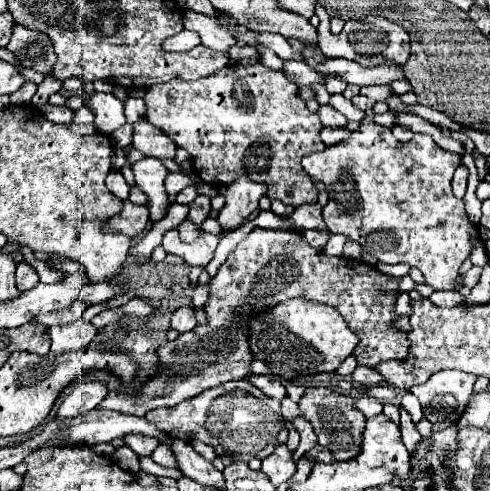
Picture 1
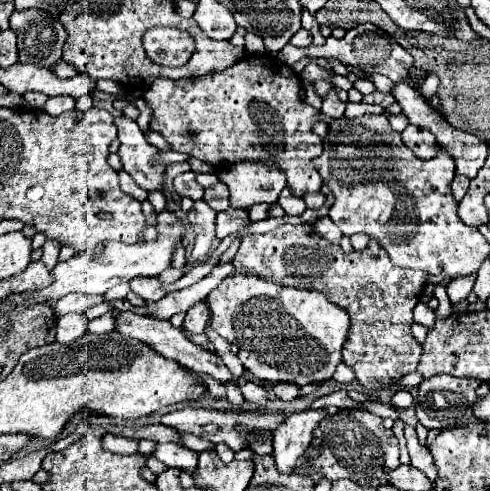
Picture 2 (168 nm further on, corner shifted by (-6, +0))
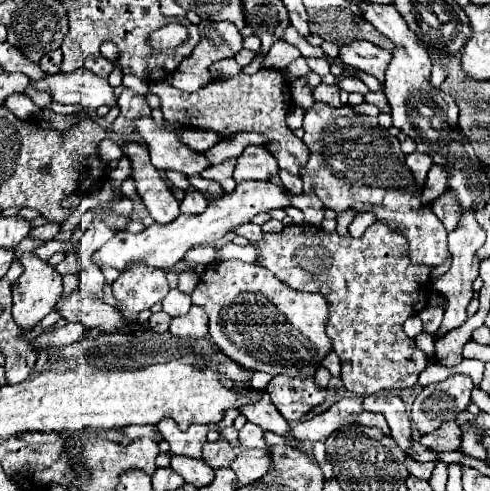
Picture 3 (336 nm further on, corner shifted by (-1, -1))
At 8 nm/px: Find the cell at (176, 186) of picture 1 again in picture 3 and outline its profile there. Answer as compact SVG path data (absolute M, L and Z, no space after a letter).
M179 271L177 277L179 277L179 289L183 293L191 293L199 283L199 277L193 271Z

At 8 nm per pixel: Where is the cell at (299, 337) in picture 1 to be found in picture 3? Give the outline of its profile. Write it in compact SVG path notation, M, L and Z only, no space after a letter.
M243 261L211 263L191 293L191 301L201 305L209 315L211 341L223 351L223 355L247 369L265 371L269 375L315 375L323 357L333 351L331 339L327 339L329 311L323 295L295 291L261 265L249 265Z

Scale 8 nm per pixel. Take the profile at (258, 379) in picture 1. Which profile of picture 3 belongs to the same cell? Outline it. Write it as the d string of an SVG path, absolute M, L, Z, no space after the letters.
M277 375L271 379L271 383L265 389L271 395L271 401L288 422L299 422L309 411L325 401L325 389L317 387L313 377L311 379L293 378L289 375Z

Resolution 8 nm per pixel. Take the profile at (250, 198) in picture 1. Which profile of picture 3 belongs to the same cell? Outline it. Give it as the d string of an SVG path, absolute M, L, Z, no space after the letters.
M249 145L237 159L233 179L235 181L271 181L279 175L279 165L273 155L259 145Z

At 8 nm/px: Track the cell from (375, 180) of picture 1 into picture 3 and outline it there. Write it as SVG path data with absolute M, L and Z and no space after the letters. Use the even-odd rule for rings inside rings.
M315 103L305 113L303 131L303 141L311 151L307 165L301 169L303 191L307 195L315 193L337 217L349 209L355 213L375 213L377 221L387 223L407 239L411 263L437 267L449 259L447 229L435 217L433 205L421 203L427 185L421 187L415 183L399 139L379 127L377 117L359 115L349 105L335 109L325 103ZM395 179L397 187L387 187L387 183L395 183Z

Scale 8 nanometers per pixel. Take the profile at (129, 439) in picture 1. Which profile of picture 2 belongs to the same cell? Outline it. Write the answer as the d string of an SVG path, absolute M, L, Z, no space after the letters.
M174 442L158 444L154 456L160 462L164 462L168 468L178 468L178 470L184 470L188 474L194 474L196 466L198 466L198 454L194 450L180 446L180 444L176 446Z

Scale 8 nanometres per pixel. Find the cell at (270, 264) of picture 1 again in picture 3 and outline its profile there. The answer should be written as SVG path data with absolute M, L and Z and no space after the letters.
M379 221L373 223L361 239L325 233L315 225L287 225L279 233L263 233L263 239L253 245L259 249L257 265L269 269L291 289L321 293L327 299L331 311L327 335L333 341L333 351L341 359L341 379L351 393L367 397L383 389L405 389L417 385L417 377L425 369L427 355L403 333L403 323L427 305L429 269L413 265L407 259L407 241L401 235Z

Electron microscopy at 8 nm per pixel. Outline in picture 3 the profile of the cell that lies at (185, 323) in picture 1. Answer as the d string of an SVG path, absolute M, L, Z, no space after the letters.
M193 305L187 315L175 317L171 321L169 331L175 337L183 337L183 339L205 337L207 335L207 313L205 313L205 309L199 305Z

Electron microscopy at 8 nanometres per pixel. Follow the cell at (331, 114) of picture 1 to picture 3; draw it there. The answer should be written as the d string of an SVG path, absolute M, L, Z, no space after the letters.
M321 83L319 87L315 87L313 97L315 97L315 101L319 101L319 103L331 103L331 107L343 107L343 103L339 101L339 89L333 87L333 85Z

